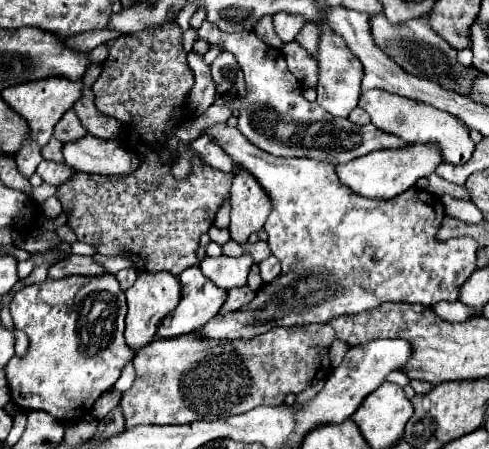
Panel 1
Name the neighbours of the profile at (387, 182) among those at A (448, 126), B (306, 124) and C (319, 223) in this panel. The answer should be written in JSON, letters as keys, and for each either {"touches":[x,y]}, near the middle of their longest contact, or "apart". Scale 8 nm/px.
{"A":{"touches":[432,144]},"B":{"touches":[370,153]},"C":{"touches":[366,196]}}

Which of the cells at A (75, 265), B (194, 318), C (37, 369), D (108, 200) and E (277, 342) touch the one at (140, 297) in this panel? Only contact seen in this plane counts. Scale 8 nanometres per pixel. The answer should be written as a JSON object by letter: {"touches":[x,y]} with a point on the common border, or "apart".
{"A":"apart","B":{"touches":[174,307]},"C":{"touches":[125,325]},"D":{"touches":[161,271]},"E":{"touches":[147,344]}}

